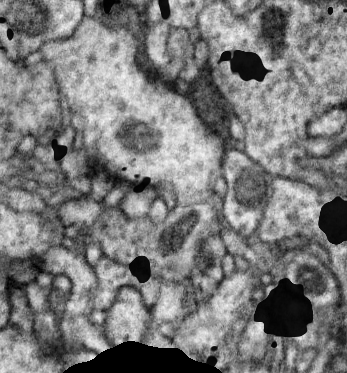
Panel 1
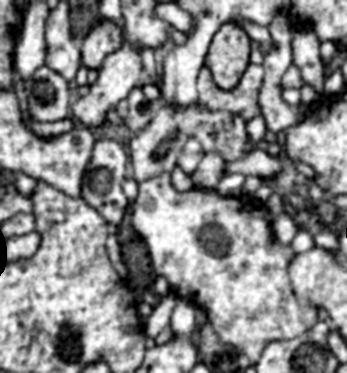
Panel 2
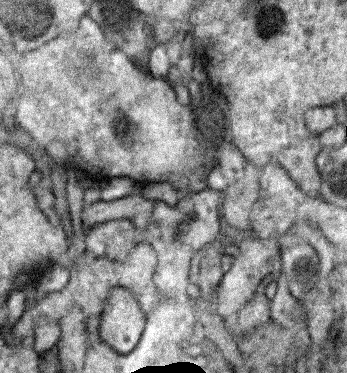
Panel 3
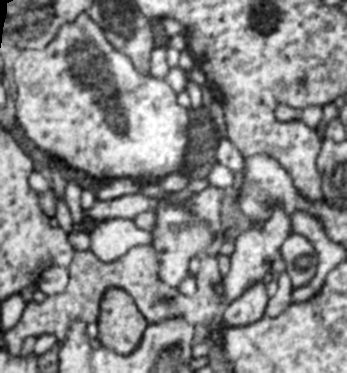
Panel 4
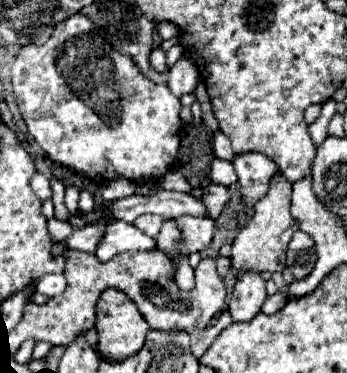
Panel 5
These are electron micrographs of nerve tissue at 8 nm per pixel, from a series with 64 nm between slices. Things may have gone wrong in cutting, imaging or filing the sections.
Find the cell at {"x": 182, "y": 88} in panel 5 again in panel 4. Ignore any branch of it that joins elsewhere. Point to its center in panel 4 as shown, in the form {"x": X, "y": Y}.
{"x": 177, "y": 78}

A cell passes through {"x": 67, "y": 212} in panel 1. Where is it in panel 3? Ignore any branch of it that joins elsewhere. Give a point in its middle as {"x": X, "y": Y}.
{"x": 116, "y": 210}

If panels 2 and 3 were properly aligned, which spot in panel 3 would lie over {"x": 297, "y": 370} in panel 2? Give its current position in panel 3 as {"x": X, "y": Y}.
{"x": 43, "y": 8}

